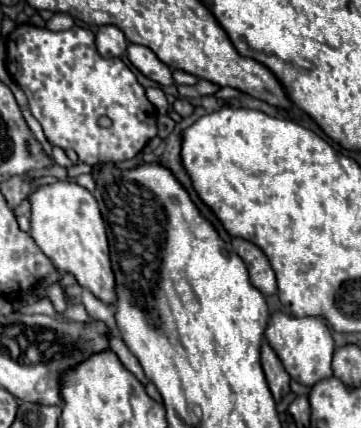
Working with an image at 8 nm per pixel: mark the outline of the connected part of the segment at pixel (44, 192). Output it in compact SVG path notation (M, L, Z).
M73 180L43 184L29 196L31 228L35 244L53 260L61 272L75 274L77 282L91 290L105 304L115 302L115 278L109 262L109 244L97 200L89 190Z

